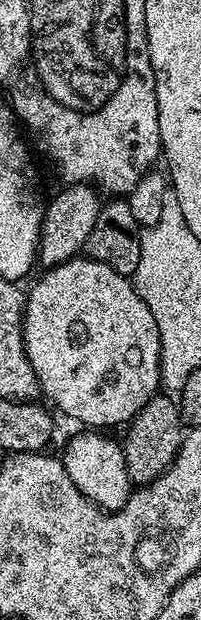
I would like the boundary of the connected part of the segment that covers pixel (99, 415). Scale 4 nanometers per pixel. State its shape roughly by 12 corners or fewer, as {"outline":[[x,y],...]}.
{"outline":[[87,255],[26,294],[42,396],[83,427],[161,389],[134,284]]}

